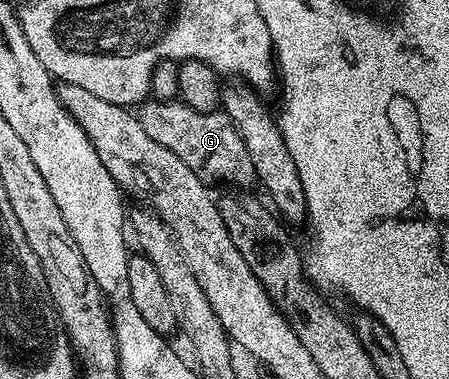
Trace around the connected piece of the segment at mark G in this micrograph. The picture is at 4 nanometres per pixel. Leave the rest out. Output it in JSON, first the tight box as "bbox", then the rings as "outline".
{"bbox":[136,98,256,188],"outline":[[[150,98],[142,102],[136,112],[142,128],[164,148],[170,148],[183,163],[206,184],[233,182],[233,187],[248,188],[256,182],[254,164],[250,164],[250,152],[238,136],[238,128],[223,111],[196,112],[177,99],[158,101]]]}

